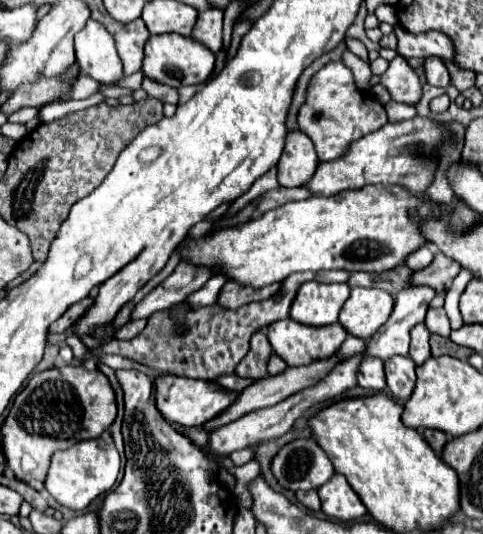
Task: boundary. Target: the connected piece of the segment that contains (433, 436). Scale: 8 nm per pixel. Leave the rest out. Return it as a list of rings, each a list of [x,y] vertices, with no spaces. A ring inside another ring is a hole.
[[[424,429],[422,435],[428,441],[428,445],[440,455],[442,449],[444,449],[444,445],[446,445],[446,441],[448,441],[448,435],[446,433],[440,433],[438,429]]]

